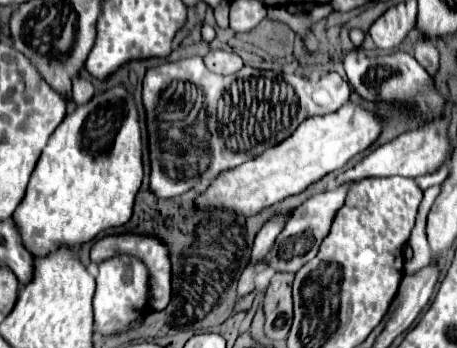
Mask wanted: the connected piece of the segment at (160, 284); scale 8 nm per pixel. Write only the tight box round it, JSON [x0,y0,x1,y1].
[90,234,172,310]

